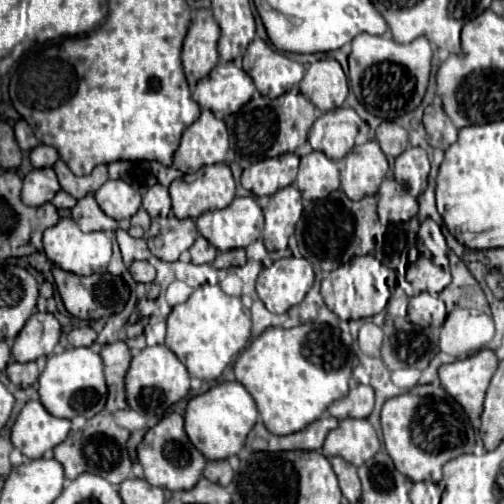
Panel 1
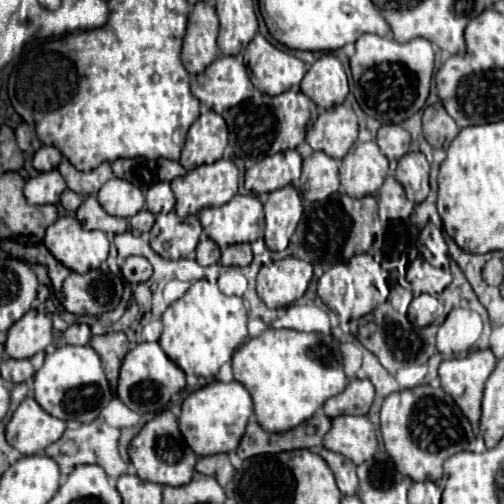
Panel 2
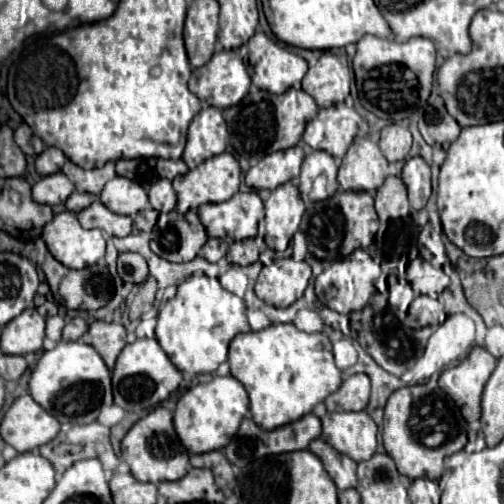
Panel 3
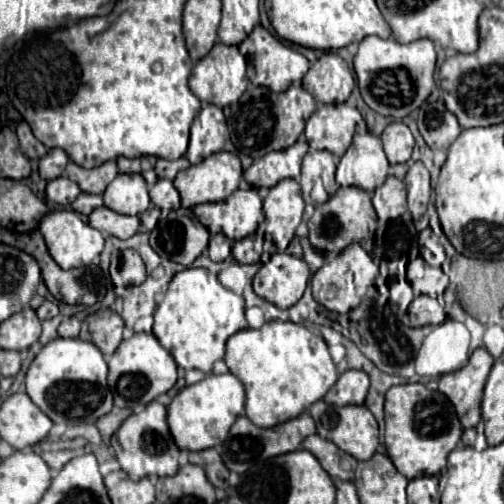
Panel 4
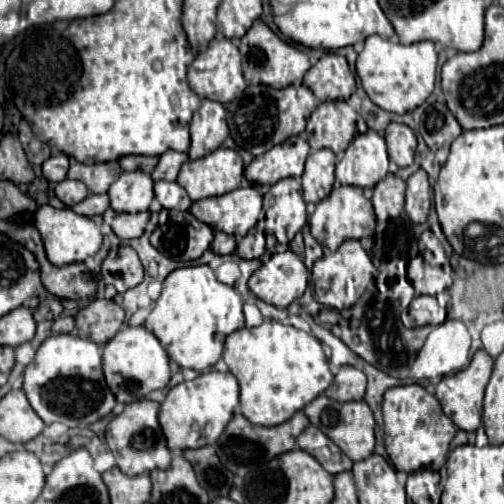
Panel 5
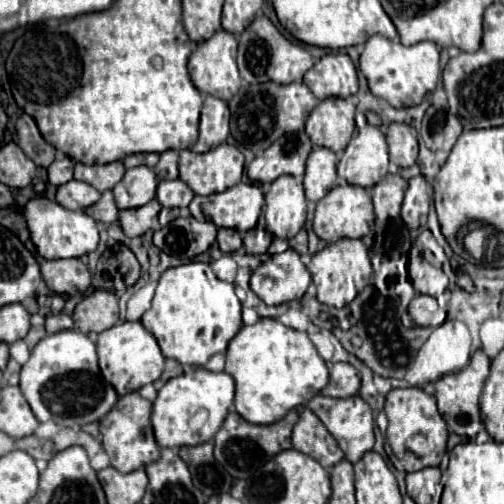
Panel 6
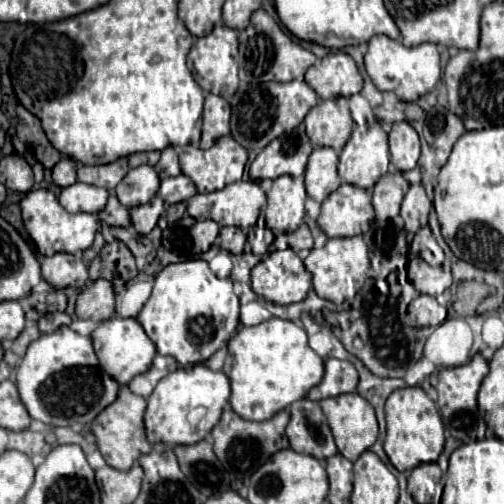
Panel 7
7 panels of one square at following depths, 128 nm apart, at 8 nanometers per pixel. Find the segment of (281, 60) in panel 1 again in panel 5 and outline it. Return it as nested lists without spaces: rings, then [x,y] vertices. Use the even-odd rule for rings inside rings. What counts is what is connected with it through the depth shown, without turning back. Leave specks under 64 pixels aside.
[[[256,20],[252,28],[246,32],[246,36],[240,40],[240,54],[242,54],[242,66],[244,66],[244,78],[252,84],[266,84],[276,90],[286,88],[290,84],[302,82],[304,74],[310,68],[308,56],[294,46],[280,40],[262,20]]]

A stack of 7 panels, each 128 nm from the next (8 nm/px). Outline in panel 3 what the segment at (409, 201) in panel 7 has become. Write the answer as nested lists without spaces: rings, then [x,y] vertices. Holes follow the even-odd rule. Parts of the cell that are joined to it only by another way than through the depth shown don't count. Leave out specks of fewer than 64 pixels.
[[[408,158],[402,168],[402,180],[408,188],[408,200],[414,210],[420,210],[426,206],[430,198],[430,166],[424,158]]]

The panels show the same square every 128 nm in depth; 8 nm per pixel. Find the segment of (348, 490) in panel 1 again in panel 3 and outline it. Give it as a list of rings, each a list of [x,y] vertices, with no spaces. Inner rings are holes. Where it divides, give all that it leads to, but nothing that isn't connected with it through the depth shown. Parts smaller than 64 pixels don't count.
[[[322,438],[314,440],[310,444],[310,450],[322,460],[326,472],[332,476],[334,484],[338,486],[338,490],[346,490],[346,488],[354,488],[356,486],[356,462],[352,458],[342,456],[340,452],[336,452]]]

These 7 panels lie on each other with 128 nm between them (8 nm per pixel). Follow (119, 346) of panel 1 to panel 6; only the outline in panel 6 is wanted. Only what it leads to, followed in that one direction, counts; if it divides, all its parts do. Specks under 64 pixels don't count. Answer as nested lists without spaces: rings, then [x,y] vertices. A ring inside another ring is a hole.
[[[96,290],[74,308],[72,318],[80,332],[100,334],[118,322],[118,298],[114,292]]]

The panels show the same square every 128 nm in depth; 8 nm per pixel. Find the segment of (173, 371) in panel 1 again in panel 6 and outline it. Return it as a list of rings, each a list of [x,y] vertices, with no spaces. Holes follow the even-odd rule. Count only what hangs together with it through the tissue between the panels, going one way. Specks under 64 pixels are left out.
[[[120,322],[120,324],[104,330],[98,336],[96,350],[98,350],[100,370],[102,370],[104,380],[108,384],[112,384],[120,396],[124,396],[128,392],[136,392],[142,386],[152,384],[162,376],[164,356],[160,352],[160,346],[158,346],[156,338],[140,322]]]

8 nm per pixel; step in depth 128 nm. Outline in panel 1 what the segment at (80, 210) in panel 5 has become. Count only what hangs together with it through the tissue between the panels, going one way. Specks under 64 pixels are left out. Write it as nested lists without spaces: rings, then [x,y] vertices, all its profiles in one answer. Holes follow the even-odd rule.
[[[60,190],[50,202],[52,202],[56,208],[74,208],[76,198],[72,198],[72,196],[68,196],[64,190]]]

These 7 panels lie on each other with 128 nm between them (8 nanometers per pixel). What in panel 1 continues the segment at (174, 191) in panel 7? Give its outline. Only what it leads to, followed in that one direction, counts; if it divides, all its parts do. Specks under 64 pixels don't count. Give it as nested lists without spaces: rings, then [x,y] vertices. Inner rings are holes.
[[[162,184],[152,186],[144,196],[142,196],[142,208],[152,216],[168,216],[170,214],[170,194],[168,188],[164,188]]]

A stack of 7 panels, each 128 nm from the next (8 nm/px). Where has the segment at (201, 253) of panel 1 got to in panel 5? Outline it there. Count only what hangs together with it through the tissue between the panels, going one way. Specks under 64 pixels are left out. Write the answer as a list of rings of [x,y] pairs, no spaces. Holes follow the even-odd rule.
[[[216,232],[214,242],[210,244],[210,250],[214,254],[220,254],[220,256],[230,256],[230,254],[236,252],[236,238],[228,236],[224,232]]]

